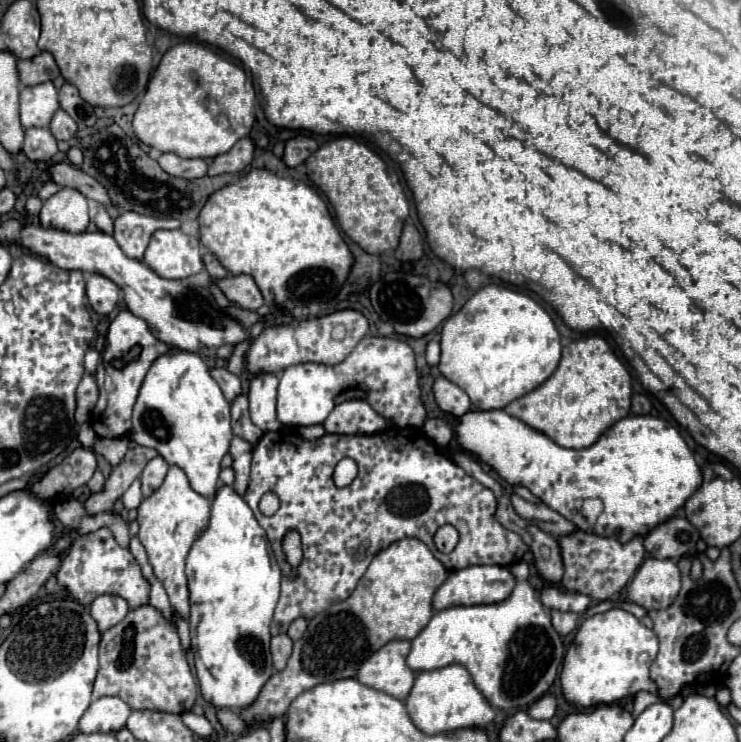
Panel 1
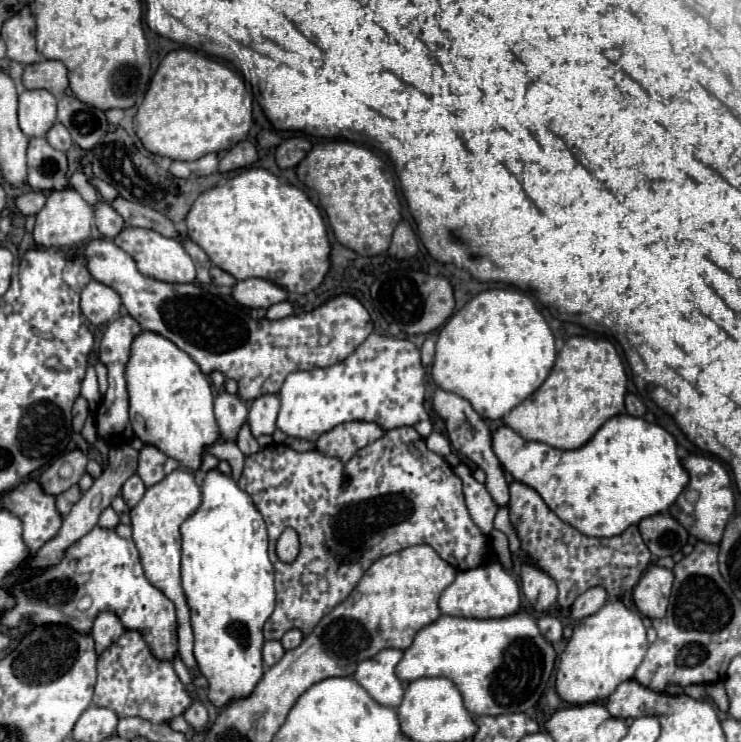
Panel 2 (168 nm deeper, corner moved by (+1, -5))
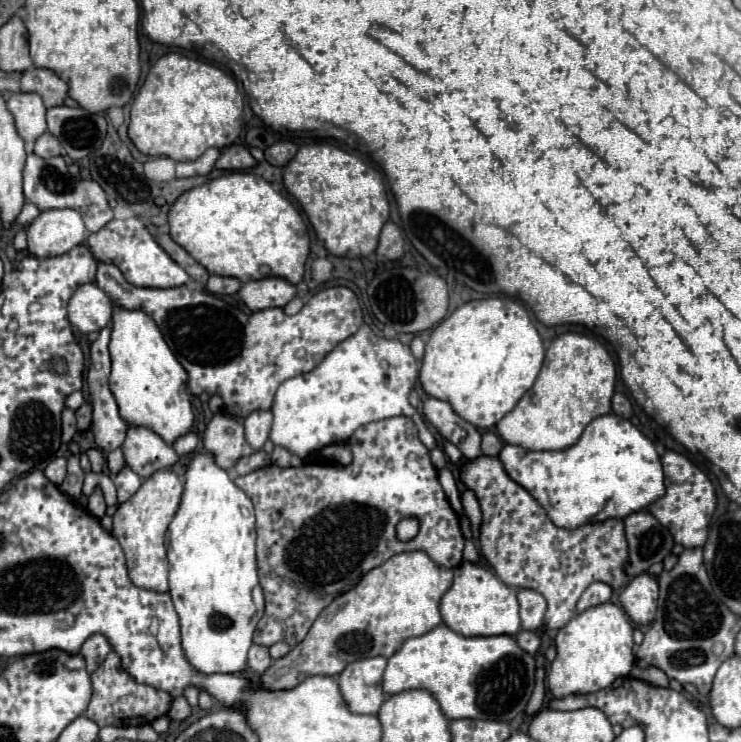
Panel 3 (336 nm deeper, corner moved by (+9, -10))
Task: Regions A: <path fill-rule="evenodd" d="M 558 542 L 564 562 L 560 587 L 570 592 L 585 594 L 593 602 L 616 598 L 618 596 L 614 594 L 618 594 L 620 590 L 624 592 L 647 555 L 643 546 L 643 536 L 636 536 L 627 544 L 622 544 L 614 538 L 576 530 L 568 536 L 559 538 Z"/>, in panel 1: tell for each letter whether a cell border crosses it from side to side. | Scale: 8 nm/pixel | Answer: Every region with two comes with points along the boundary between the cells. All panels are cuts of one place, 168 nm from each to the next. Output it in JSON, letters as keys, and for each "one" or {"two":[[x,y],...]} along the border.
{"A":"one"}

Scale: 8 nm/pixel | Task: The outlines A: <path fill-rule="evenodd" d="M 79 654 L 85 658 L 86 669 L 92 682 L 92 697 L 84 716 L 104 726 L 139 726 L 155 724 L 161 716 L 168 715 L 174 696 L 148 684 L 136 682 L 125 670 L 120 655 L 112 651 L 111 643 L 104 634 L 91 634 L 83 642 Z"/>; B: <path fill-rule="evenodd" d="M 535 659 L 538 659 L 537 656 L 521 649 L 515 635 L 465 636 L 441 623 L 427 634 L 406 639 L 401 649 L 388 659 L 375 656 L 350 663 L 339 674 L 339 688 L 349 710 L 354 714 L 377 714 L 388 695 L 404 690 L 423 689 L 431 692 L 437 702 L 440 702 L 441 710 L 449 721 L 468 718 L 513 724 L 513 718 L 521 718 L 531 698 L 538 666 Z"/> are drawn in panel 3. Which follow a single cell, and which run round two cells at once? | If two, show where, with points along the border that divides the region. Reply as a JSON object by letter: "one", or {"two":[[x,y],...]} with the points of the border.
{"A":{"two":[[112,651],[101,663],[90,675]]},"B":{"two":[[387,659],[381,676],[381,686],[386,696]]}}

